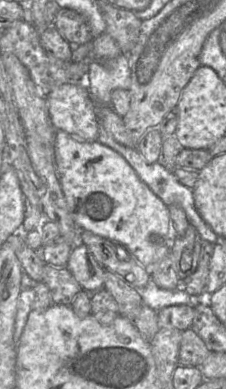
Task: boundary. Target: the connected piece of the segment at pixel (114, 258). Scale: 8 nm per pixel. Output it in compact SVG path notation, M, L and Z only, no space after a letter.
M84 229L81 238L105 270L115 273L132 287L142 289L151 280L150 270L139 263L126 245Z

